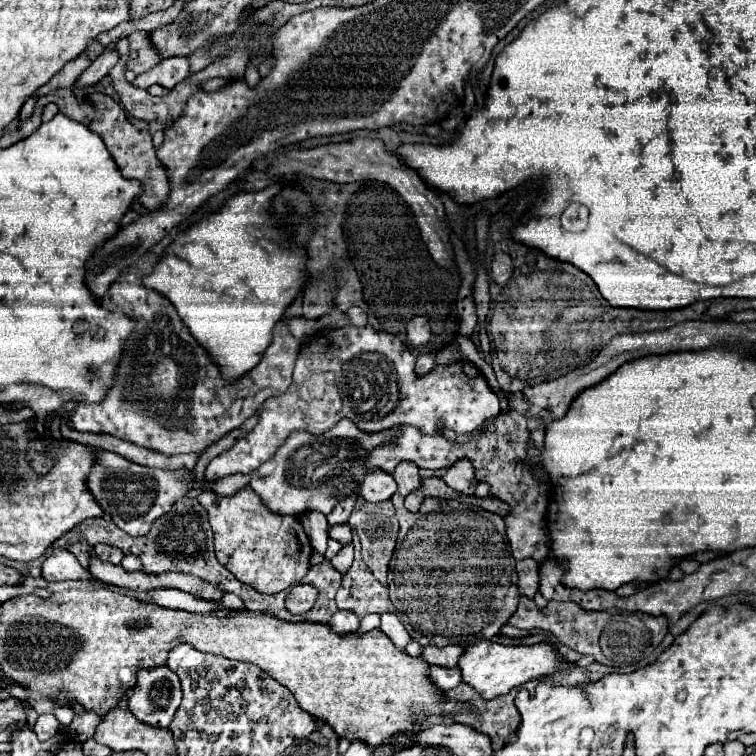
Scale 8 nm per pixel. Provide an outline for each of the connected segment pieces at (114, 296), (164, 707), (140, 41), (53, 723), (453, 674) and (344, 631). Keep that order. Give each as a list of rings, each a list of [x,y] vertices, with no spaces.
[[[120,275],[100,305],[136,319],[136,327],[124,345],[114,383],[104,399],[100,403],[78,403],[70,413],[70,425],[76,431],[108,433],[164,455],[204,451],[252,417],[266,399],[282,395],[292,383],[300,341],[290,335],[284,323],[276,325],[274,341],[258,367],[240,381],[228,383],[212,365],[206,349],[188,333],[172,303],[160,293],[130,285]]]
[[[168,667],[140,671],[138,683],[128,699],[132,715],[152,727],[168,727],[182,701],[180,679]]]
[[[134,31],[130,33],[130,61],[128,69],[134,73],[146,73],[154,65],[158,65],[162,59],[158,57],[156,49],[150,43],[150,37],[146,31]]]
[[[40,715],[36,725],[34,725],[34,733],[40,741],[48,741],[52,739],[56,733],[60,731],[60,723],[56,721],[54,715]]]
[[[430,667],[428,679],[436,685],[438,691],[448,691],[460,683],[460,671],[448,667]]]
[[[336,611],[330,617],[328,625],[336,635],[348,635],[348,633],[354,633],[358,629],[358,621],[360,619],[352,611]]]

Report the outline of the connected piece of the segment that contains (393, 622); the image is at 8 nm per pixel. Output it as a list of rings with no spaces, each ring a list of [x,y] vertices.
[[[394,613],[382,615],[382,623],[380,623],[378,629],[380,629],[398,649],[404,649],[404,647],[408,645],[408,641],[412,641],[410,635],[408,635],[408,631],[404,629],[402,621],[400,621]]]

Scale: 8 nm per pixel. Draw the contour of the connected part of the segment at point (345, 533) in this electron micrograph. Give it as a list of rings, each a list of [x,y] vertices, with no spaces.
[[[336,525],[336,527],[330,527],[330,537],[336,539],[338,543],[342,543],[342,545],[352,543],[352,531],[350,531],[348,525]]]

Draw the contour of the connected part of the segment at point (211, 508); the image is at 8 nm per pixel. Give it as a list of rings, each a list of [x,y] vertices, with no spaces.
[[[242,489],[232,497],[218,497],[212,495],[212,491],[202,491],[198,503],[208,511],[216,559],[220,559],[238,581],[248,583],[264,595],[276,595],[308,573],[312,545],[296,517],[272,513],[252,489]]]

